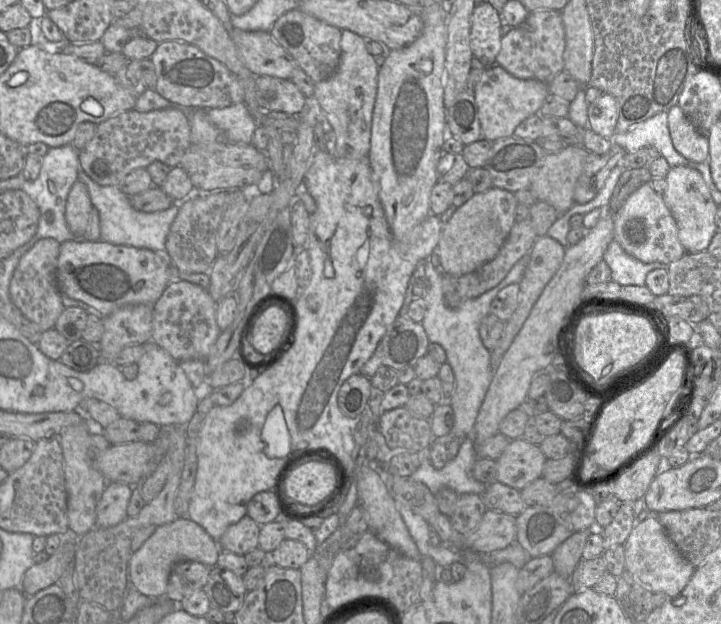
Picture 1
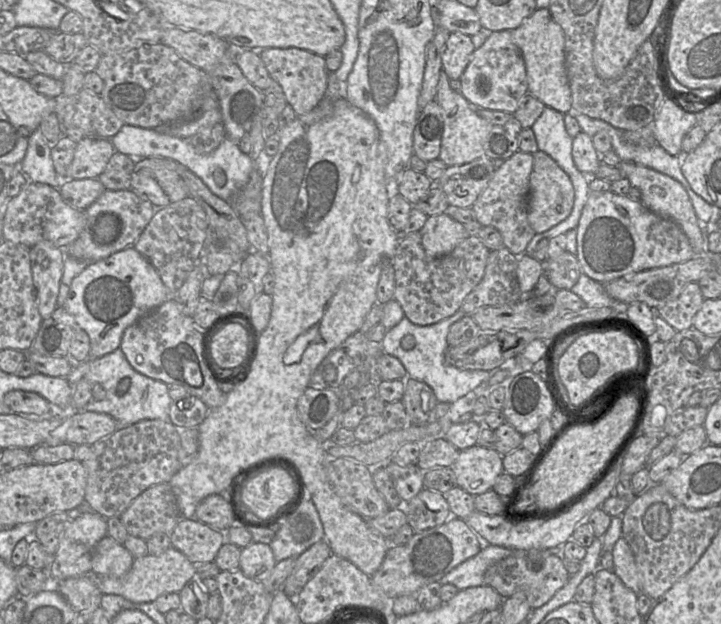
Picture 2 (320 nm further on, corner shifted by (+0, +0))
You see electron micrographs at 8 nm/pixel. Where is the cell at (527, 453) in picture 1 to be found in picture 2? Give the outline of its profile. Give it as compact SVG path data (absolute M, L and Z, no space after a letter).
M478 445L459 452L451 466L456 486L473 496L492 490L503 471L503 456L495 449Z

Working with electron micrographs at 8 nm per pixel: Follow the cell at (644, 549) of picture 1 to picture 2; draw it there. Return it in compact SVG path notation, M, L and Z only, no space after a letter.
M620 537L612 549L613 571L621 581L636 594L641 593L641 578L634 554L623 537Z

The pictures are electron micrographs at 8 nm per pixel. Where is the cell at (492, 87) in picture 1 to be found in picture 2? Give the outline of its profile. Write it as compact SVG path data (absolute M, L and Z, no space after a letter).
M443 70L440 72L434 100L444 113L439 159L449 167L466 164L484 156L485 141L493 126L478 115L476 108L461 93L451 89L450 79Z

